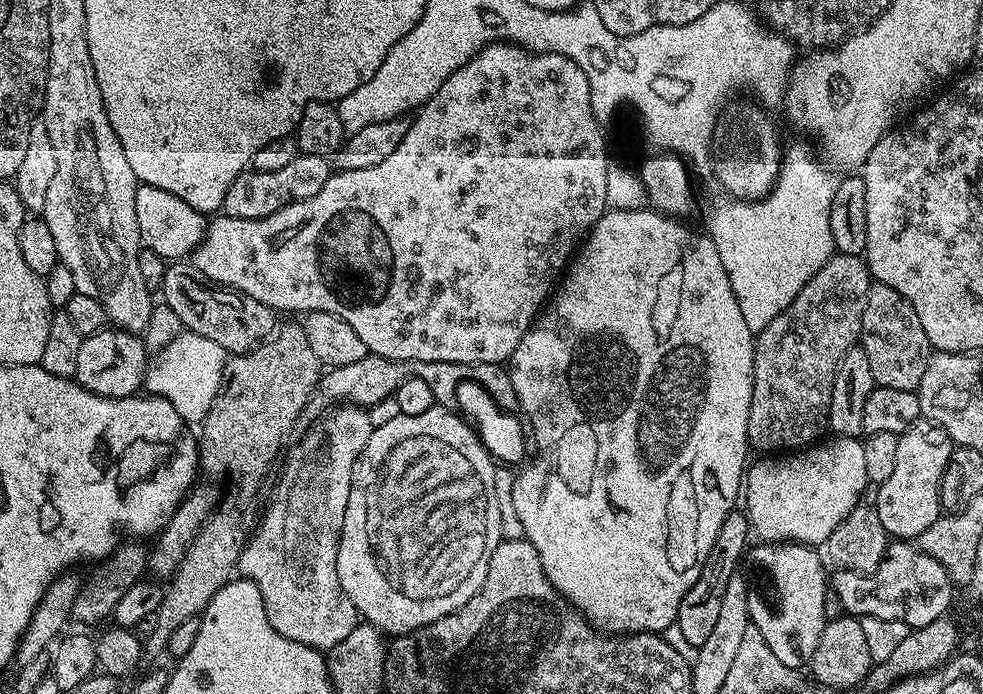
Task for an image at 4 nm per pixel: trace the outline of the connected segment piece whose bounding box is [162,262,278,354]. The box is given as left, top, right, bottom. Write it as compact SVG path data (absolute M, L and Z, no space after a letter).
M172 262L165 267L163 292L164 300L168 303L169 310L184 323L181 325L187 331L202 334L202 338L210 338L210 342L218 342L218 346L222 346L225 353L228 354L250 351L257 344L263 344L278 328L278 323L276 324L278 316L273 309L266 307L266 305L254 298L250 298L244 292L238 292L234 288L226 288L211 283L191 262Z

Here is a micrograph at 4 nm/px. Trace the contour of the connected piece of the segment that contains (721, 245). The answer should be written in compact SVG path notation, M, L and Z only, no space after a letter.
M796 144L789 152L787 149L783 153L780 177L768 195L760 200L737 200L720 194L708 212L707 235L712 237L714 246L718 246L718 258L722 258L722 266L726 266L726 278L730 278L734 298L738 298L738 310L742 310L742 318L746 318L746 326L750 326L753 334L770 326L770 322L774 322L774 318L794 302L798 290L802 290L802 286L806 286L806 282L810 282L810 278L814 278L814 274L818 274L818 270L822 270L834 255L830 202L834 202L838 176L831 167L817 160L806 145Z

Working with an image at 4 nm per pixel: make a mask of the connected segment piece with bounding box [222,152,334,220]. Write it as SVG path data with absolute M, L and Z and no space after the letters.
M301 152L298 158L294 158L294 162L282 166L279 170L262 170L261 172L245 170L238 178L234 178L230 190L226 190L223 215L251 220L266 218L294 202L314 198L314 194L318 194L318 190L326 186L326 182L333 174L334 168L329 157L305 152Z

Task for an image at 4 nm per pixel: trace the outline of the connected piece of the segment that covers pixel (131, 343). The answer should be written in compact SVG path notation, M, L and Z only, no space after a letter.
M105 326L93 336L85 336L78 349L78 370L75 381L96 396L134 396L141 391L150 368L150 352L144 349L141 337L115 326Z

